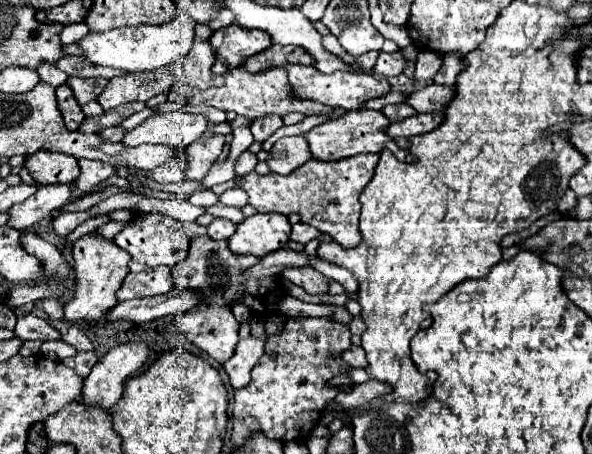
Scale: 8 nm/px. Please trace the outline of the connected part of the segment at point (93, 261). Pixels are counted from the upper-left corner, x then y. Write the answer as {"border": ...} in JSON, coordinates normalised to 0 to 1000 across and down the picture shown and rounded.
{"border":[[[154,511],[123,537],[123,573],[127,573],[127,595],[130,595],[130,639],[127,639],[127,656],[117,665],[117,674],[110,674],[110,705],[160,709],[184,678],[198,670],[194,643],[204,634],[208,612],[218,599],[215,595],[218,559],[204,551],[191,529],[174,524],[164,511]]]}

